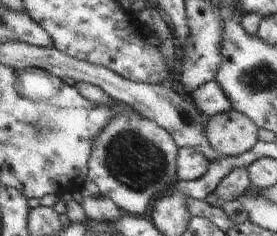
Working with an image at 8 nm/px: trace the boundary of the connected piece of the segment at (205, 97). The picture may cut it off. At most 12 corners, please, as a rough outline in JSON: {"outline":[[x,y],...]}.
{"outline":[[217,80],[193,92],[193,102],[209,118],[235,108]]}

